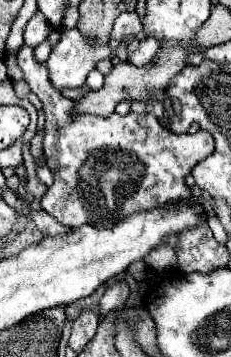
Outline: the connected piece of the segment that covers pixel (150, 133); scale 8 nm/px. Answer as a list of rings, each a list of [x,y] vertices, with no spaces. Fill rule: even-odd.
[[[25,44],[19,50],[17,64],[23,70],[31,92],[43,102],[43,150],[55,176],[53,186],[47,188],[41,198],[41,206],[47,214],[71,230],[83,224],[111,228],[131,214],[165,208],[167,204],[191,198],[191,190],[185,186],[185,176],[195,164],[213,154],[215,146],[215,140],[207,134],[207,130],[199,130],[195,134],[175,134],[153,114],[137,112],[129,112],[127,116],[111,114],[107,118],[73,114],[75,100],[51,90],[47,68],[37,62],[33,46]]]

